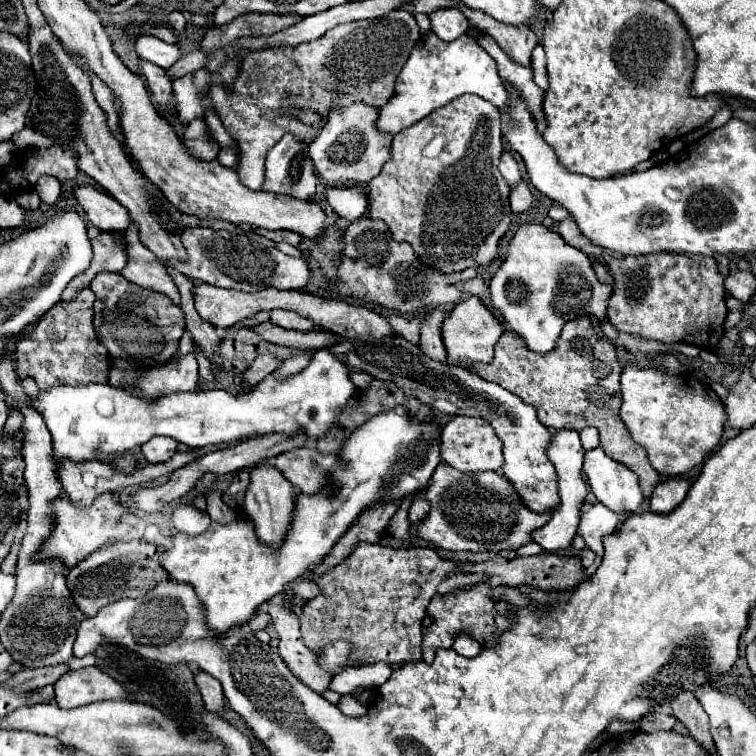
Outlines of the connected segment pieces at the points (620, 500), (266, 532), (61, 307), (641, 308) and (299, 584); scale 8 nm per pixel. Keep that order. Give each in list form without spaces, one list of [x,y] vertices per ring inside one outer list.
[[[602,447],[586,451],[584,473],[596,499],[614,513],[634,513],[644,501],[636,475],[612,461]]]
[[[268,465],[252,469],[250,479],[252,481],[246,491],[244,511],[252,519],[252,525],[254,525],[254,531],[258,535],[260,543],[264,543],[272,549],[280,549],[280,545],[284,543],[286,533],[290,529],[290,521],[292,521],[292,509],[294,509],[292,485],[282,477],[282,473],[278,473],[278,469],[268,467]]]
[[[82,289],[74,301],[58,303],[50,313],[46,313],[34,333],[18,343],[16,349],[16,373],[20,379],[32,377],[40,391],[56,385],[88,385],[88,383],[108,383],[110,355],[108,349],[98,341],[92,327],[92,303],[94,293]]]
[[[656,253],[620,259],[606,255],[604,263],[614,277],[612,297],[608,301],[608,321],[618,333],[654,339],[660,343],[700,343],[700,337],[692,339],[694,327],[700,327],[702,349],[718,353],[722,339],[720,335],[724,333],[724,319],[728,313],[724,299],[724,271],[728,271],[726,255],[686,257],[674,253]]]
[[[296,579],[292,583],[292,589],[294,589],[294,595],[298,595],[302,599],[314,599],[318,595],[318,587],[308,579]]]

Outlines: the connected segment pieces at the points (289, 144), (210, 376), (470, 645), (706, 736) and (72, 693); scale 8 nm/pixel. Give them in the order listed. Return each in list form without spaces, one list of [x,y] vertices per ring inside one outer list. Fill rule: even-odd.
[[[284,135],[268,151],[266,181],[262,189],[286,193],[300,201],[312,199],[318,189],[318,179],[308,157],[308,147],[296,141],[292,135]]]
[[[196,351],[198,353],[198,363],[200,363],[200,379],[202,381],[206,381],[206,383],[214,383],[214,373],[212,373],[212,363],[200,353],[200,351]]]
[[[458,633],[456,639],[454,639],[452,649],[458,651],[458,655],[462,655],[462,657],[476,657],[482,647],[480,647],[480,643],[474,641],[468,633]]]
[[[682,691],[678,697],[674,697],[674,701],[670,701],[674,717],[678,721],[682,721],[690,735],[706,749],[706,741],[712,743],[710,737],[710,727],[706,725],[706,713],[702,713],[702,705],[698,705],[698,699],[690,693],[690,691]]]
[[[84,667],[78,671],[70,671],[66,677],[60,677],[54,689],[56,689],[54,697],[60,707],[80,707],[90,705],[94,701],[130,697],[118,681],[114,681],[98,667]]]

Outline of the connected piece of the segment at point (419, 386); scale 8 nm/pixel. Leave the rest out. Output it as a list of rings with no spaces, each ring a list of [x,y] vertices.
[[[398,335],[384,337],[380,341],[354,341],[354,347],[342,355],[342,359],[348,363],[348,367],[370,373],[376,379],[396,381],[406,395],[418,397],[434,411],[486,419],[504,445],[506,463],[502,465],[502,475],[512,483],[522,503],[534,513],[548,513],[560,505],[558,475],[546,455],[552,435],[546,425],[538,421],[536,409],[524,403],[518,395],[502,389],[498,383],[478,379],[476,373],[464,367],[432,361],[420,351],[418,345],[410,345]]]

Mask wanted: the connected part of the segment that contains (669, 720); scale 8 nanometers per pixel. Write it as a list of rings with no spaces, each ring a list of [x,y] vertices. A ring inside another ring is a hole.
[[[648,713],[640,719],[640,731],[642,733],[654,733],[654,731],[672,731],[676,719],[672,715],[664,713]]]

